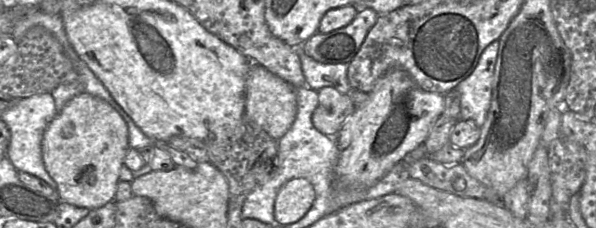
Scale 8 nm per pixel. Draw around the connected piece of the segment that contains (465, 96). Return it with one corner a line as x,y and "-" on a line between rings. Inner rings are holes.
499,40
490,43
474,70
454,89
460,97
459,118
478,128
484,124
490,109
498,48

